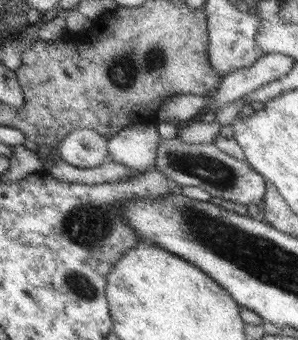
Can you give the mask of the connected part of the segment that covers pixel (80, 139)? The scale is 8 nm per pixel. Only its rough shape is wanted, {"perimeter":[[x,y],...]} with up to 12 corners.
{"perimeter":[[90,129],[67,135],[57,158],[80,169],[102,165],[108,140]]}

